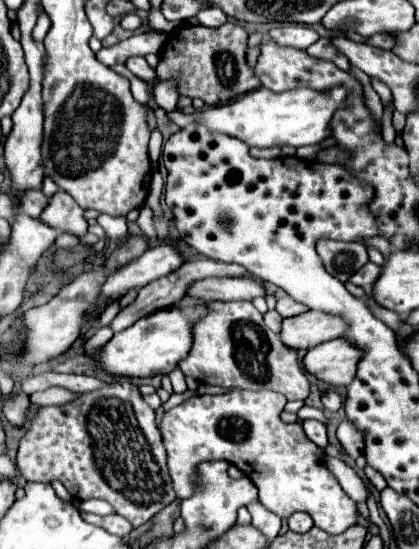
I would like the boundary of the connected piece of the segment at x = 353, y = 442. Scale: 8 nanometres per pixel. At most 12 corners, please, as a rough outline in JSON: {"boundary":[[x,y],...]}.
{"boundary":[[348,420],[336,436],[344,454],[354,460],[362,454],[362,434]]}

